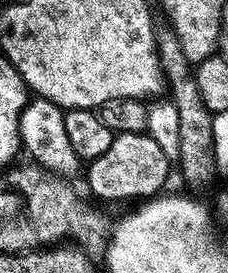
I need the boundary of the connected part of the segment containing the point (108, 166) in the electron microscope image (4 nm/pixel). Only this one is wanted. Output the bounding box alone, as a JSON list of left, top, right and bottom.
[87,132,170,202]

